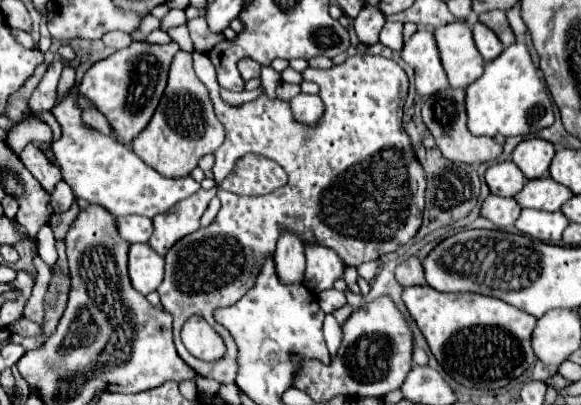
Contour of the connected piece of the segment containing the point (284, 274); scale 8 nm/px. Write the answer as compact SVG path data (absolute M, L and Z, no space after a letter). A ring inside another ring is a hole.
M280 236L276 252L274 252L274 268L278 274L278 280L282 284L300 284L304 278L304 268L306 268L306 256L304 256L304 246L296 236Z

